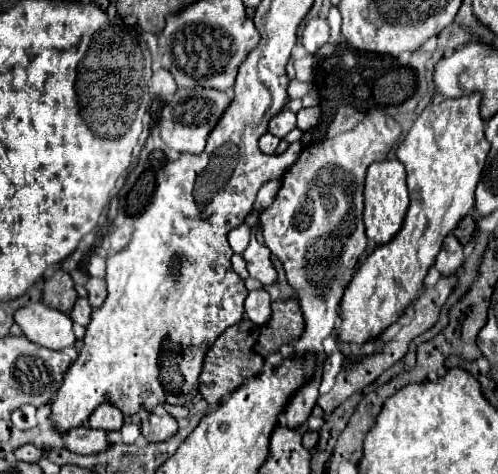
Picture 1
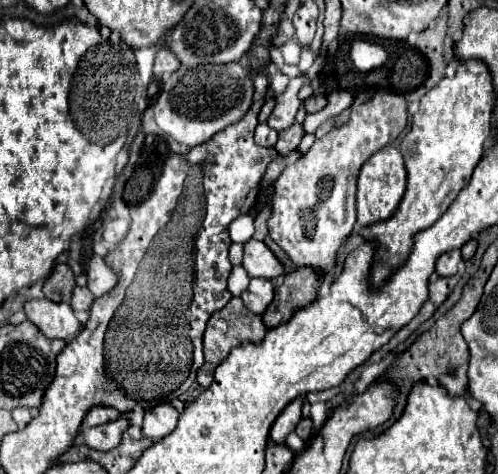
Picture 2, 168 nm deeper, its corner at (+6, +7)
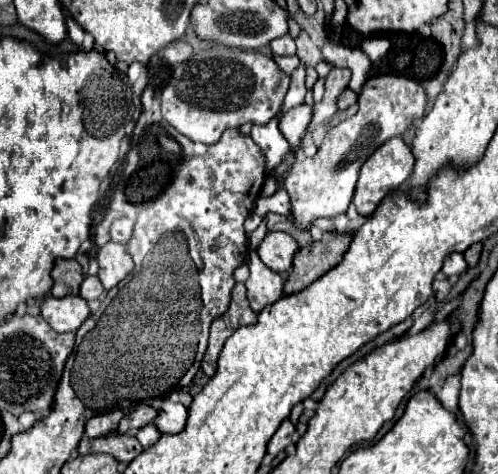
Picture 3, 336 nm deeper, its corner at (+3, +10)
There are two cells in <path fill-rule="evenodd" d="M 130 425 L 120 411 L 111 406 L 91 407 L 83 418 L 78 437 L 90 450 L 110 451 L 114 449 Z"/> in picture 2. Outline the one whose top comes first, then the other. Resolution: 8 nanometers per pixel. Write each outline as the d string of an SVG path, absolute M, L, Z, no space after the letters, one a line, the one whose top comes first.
M95 406L91 407L83 418L81 429L96 427L96 425L104 425L110 421L116 421L120 417L120 411L111 406Z
M120 416L116 421L83 429L78 432L78 437L90 450L110 451L121 442L121 438L129 425L129 421Z

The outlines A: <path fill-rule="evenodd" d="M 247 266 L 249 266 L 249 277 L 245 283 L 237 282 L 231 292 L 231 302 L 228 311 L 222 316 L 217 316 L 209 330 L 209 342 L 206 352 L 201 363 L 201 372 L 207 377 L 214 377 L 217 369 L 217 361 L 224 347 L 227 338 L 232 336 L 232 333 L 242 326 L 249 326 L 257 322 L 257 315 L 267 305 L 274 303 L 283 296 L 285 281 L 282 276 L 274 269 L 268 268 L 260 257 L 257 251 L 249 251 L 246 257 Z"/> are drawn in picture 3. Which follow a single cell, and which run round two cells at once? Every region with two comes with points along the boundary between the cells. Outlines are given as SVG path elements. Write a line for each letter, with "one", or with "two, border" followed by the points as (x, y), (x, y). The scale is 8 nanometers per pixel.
A: two, border (245, 283), (249, 307), (256, 315)

